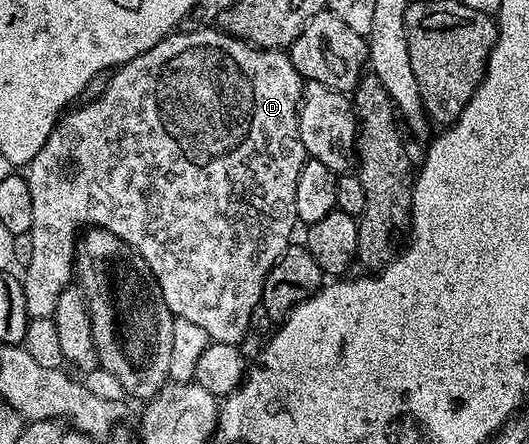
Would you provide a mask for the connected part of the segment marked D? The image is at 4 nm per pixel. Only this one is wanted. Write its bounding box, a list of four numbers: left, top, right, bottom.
[21,25,307,345]

